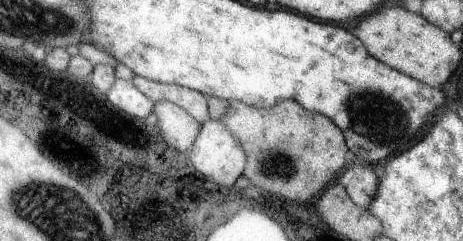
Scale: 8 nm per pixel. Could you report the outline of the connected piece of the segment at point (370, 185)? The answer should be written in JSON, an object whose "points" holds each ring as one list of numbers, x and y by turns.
{"points":[[357,165,346,169,335,182,346,189,350,199,356,205,366,209,373,200,373,196,377,194,380,180,379,171,376,167]]}

